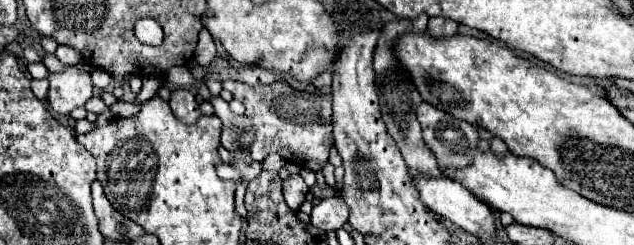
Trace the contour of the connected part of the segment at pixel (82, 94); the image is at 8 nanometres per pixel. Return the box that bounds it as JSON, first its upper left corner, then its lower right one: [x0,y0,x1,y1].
[49,67,93,115]

